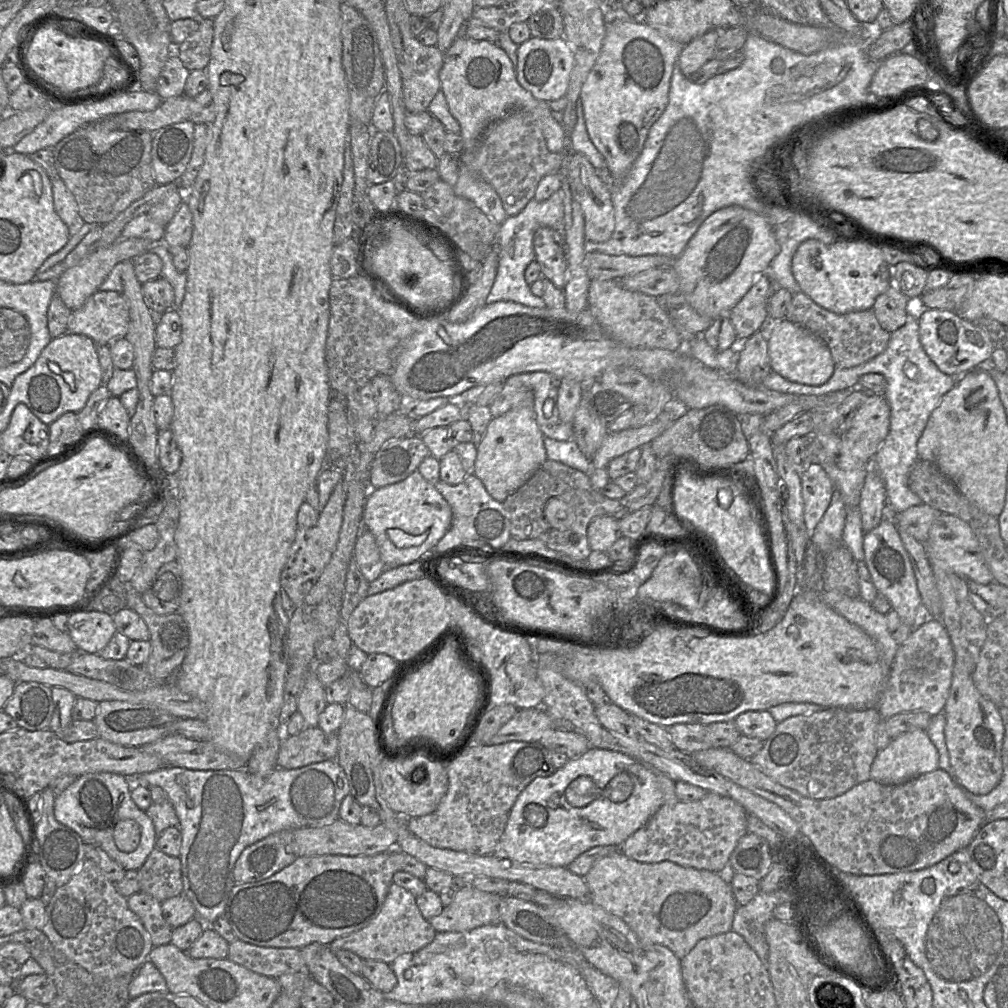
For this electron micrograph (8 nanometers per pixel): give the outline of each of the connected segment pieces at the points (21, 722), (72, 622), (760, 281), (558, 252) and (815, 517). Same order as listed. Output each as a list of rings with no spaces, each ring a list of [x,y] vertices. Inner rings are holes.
[[[18,682],[3,711],[21,728],[47,729],[53,713],[51,687],[38,682]]]
[[[79,610],[68,618],[68,633],[83,652],[98,654],[117,632],[112,616]]]
[[[760,274],[744,297],[728,312],[738,337],[748,339],[758,332],[768,317],[768,301],[773,282],[767,274]]]
[[[550,227],[539,228],[533,236],[535,259],[541,276],[563,289],[566,283],[566,248],[563,232]]]
[[[818,463],[807,464],[801,471],[805,525],[813,532],[828,509],[835,486]]]

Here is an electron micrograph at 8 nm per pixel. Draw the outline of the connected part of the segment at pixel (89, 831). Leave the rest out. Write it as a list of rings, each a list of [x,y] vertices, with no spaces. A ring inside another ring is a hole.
[[[110,772],[88,773],[78,777],[54,800],[54,816],[58,822],[74,830],[84,841],[99,846],[124,870],[139,870],[156,846],[152,820],[131,798],[133,784],[129,778]],[[133,819],[140,827],[140,842],[132,852],[120,851],[113,838],[115,825]]]

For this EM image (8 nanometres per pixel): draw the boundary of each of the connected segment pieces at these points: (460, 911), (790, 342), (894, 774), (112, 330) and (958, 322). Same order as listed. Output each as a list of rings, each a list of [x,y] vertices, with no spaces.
[[[461,885],[454,902],[429,922],[436,932],[465,932],[499,923],[500,897],[471,885]]]
[[[786,319],[772,321],[768,347],[772,371],[791,382],[820,386],[832,377],[836,369],[827,344],[801,326]]]
[[[913,730],[892,739],[890,744],[878,751],[870,769],[870,779],[885,785],[900,785],[920,775],[938,769],[939,755],[936,747],[929,739],[926,730]]]
[[[97,290],[82,307],[72,311],[67,332],[85,335],[97,346],[109,345],[126,336],[129,319],[123,293]]]
[[[922,310],[919,318],[919,338],[924,351],[938,369],[944,374],[958,378],[971,370],[989,365],[995,348],[985,330],[949,310]]]

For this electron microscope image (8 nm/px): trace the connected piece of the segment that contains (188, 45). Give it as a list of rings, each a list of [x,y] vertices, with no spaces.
[[[199,19],[198,30],[174,47],[176,54],[188,71],[205,70],[211,58],[213,19]]]

